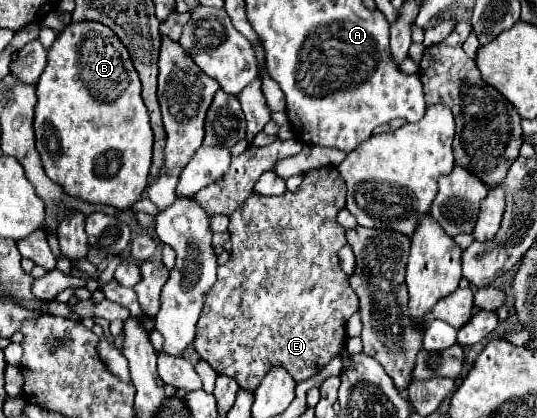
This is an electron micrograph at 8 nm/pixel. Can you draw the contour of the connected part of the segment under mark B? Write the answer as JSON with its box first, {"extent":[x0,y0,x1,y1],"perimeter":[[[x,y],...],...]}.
{"extent":[35,21,153,209],"perimeter":[[[79,21],[69,23],[49,49],[45,71],[37,83],[35,105],[35,139],[45,173],[59,183],[67,195],[93,205],[111,205],[129,209],[141,199],[153,155],[153,131],[149,113],[141,99],[141,79],[133,67],[131,55],[121,39],[103,23]]]}

